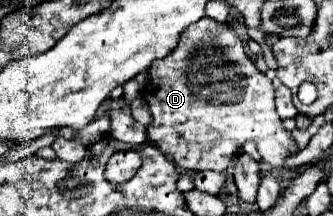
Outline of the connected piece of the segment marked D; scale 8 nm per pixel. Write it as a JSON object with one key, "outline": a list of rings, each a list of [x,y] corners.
{"outline":[[[209,17],[189,25],[179,39],[179,45],[161,61],[155,61],[149,69],[149,83],[143,91],[143,97],[149,103],[153,113],[153,125],[147,129],[153,145],[159,147],[177,167],[183,171],[225,171],[233,153],[245,143],[255,141],[259,155],[273,169],[281,169],[285,159],[299,151],[291,133],[283,127],[281,117],[275,111],[275,89],[267,75],[263,75],[253,61],[245,55],[243,43],[237,37],[235,29],[227,23],[217,23]]]}

